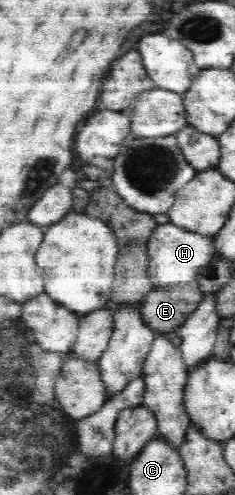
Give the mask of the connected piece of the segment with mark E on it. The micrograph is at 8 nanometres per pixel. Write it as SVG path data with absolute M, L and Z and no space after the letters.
M196 281L158 288L144 297L141 315L154 332L168 335L182 327L204 296Z

